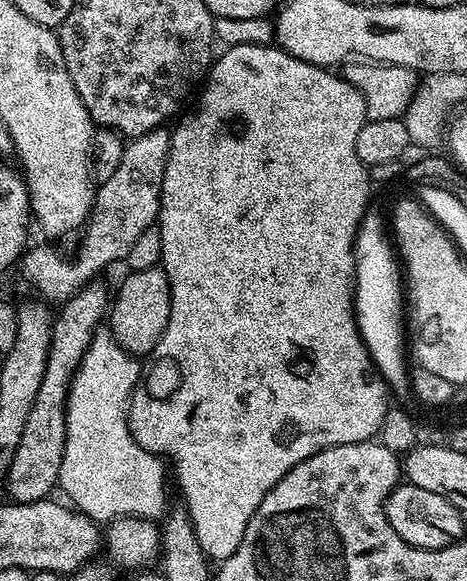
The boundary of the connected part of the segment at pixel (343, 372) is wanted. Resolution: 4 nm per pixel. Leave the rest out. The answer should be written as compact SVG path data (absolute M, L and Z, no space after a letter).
M237 45L236 47L226 48L222 53L224 55L220 59L218 56L211 64L211 70L205 79L206 86L202 88L202 91L204 90L203 96L199 99L199 108L192 115L185 116L186 114L184 114L178 120L178 123L180 122L179 128L174 128L171 131L169 161L165 165L165 181L161 185L161 201L159 202L159 218L157 220L157 226L161 233L161 257L163 258L161 266L164 273L169 277L169 289L171 290L171 312L169 313L169 325L165 325L165 333L155 347L153 358L150 360L150 362L152 361L151 368L148 371L146 368L139 386L131 394L131 405L128 411L130 429L137 445L141 445L149 453L160 457L166 456L168 460L171 458L175 462L175 471L173 467L174 482L176 479L179 482L180 489L183 490L184 500L182 499L182 502L185 504L187 512L191 514L193 529L197 533L197 541L201 541L201 549L206 553L208 560L211 561L222 561L233 557L233 553L237 553L237 545L241 545L241 537L245 537L247 522L251 520L253 513L257 513L257 505L261 505L261 501L265 501L269 489L273 489L273 485L277 485L277 481L281 481L281 477L285 477L285 473L289 473L309 457L313 457L330 447L374 440L378 436L389 410L389 404L387 404L389 388L375 367L370 353L367 352L355 318L355 235L359 231L359 222L367 213L367 206L371 199L369 197L371 190L373 190L368 168L364 167L363 162L357 157L357 133L361 133L364 123L368 120L367 103L363 100L362 93L352 83L348 83L346 78L339 76L338 79L335 73L332 73L328 68L315 67L311 63L301 61L278 45L266 47Z

